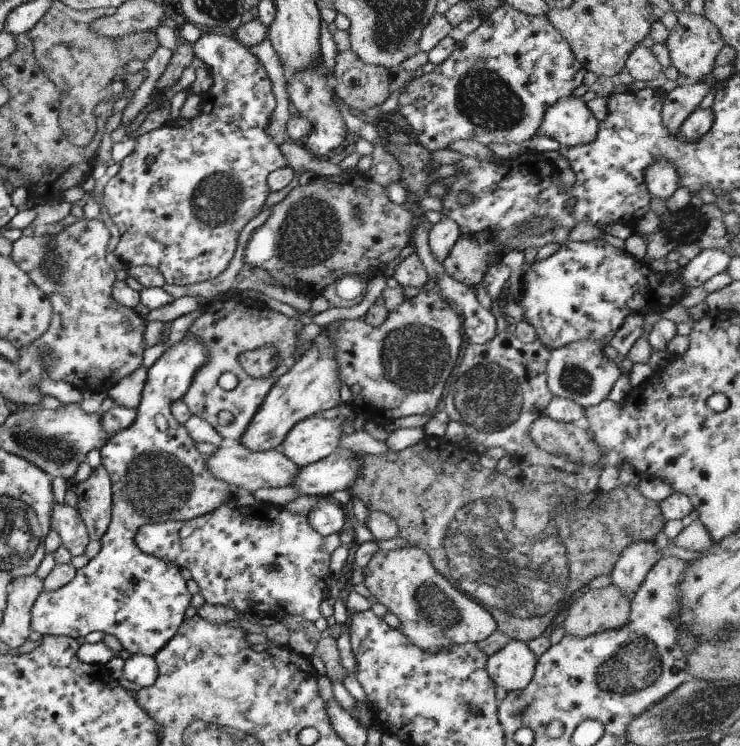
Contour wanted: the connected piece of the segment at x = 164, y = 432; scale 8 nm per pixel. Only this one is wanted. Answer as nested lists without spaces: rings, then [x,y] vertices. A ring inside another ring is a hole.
[[[183,339],[179,344],[171,346],[166,350],[155,363],[146,370],[145,384],[142,388],[142,397],[140,398],[139,408],[136,411],[134,421],[123,430],[117,431],[109,436],[106,444],[103,444],[100,449],[100,464],[104,466],[110,480],[111,491],[111,510],[110,521],[106,528],[105,534],[98,540],[100,544],[99,552],[87,561],[87,564],[75,571],[75,576],[65,586],[54,591],[41,591],[38,597],[33,601],[30,608],[30,630],[39,632],[41,637],[65,635],[71,638],[83,638],[86,634],[92,633],[93,630],[99,630],[104,635],[111,635],[118,638],[122,644],[122,648],[127,650],[131,655],[147,655],[152,657],[174,634],[177,632],[177,627],[183,622],[183,612],[189,606],[190,594],[185,589],[185,581],[179,575],[180,568],[174,564],[168,563],[161,559],[143,554],[135,544],[133,537],[139,527],[143,525],[152,525],[153,523],[163,523],[165,521],[175,521],[178,524],[183,521],[189,521],[198,516],[210,513],[215,510],[220,504],[223,504],[227,499],[233,497],[233,488],[224,480],[215,478],[206,465],[206,455],[197,451],[195,443],[187,434],[185,427],[180,425],[171,414],[170,406],[173,401],[179,400],[185,394],[188,384],[193,378],[195,371],[207,360],[206,346],[198,339]]]

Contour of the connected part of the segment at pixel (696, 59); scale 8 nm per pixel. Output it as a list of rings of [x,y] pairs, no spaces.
[[[683,10],[675,12],[675,14],[675,26],[668,30],[668,37],[664,42],[668,50],[670,64],[681,76],[685,76],[686,82],[700,82],[701,78],[712,72],[712,68],[715,66],[715,57],[724,45],[723,39],[717,32],[716,26],[702,13],[693,14]]]

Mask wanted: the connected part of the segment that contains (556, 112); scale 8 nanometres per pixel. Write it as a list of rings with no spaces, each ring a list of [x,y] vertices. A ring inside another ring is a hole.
[[[569,95],[545,109],[536,134],[556,140],[560,148],[564,148],[591,142],[597,129],[598,121],[581,97]]]

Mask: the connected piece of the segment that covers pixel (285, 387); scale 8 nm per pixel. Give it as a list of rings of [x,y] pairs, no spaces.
[[[329,325],[322,328],[327,339],[324,345],[318,346],[311,342],[310,347],[300,356],[300,359],[275,381],[275,384],[265,395],[261,406],[251,417],[248,427],[237,440],[248,451],[256,453],[274,449],[275,446],[282,443],[284,436],[292,430],[294,424],[339,405],[339,387],[341,384],[337,378],[334,347],[330,346],[330,338],[326,334],[327,327]]]

